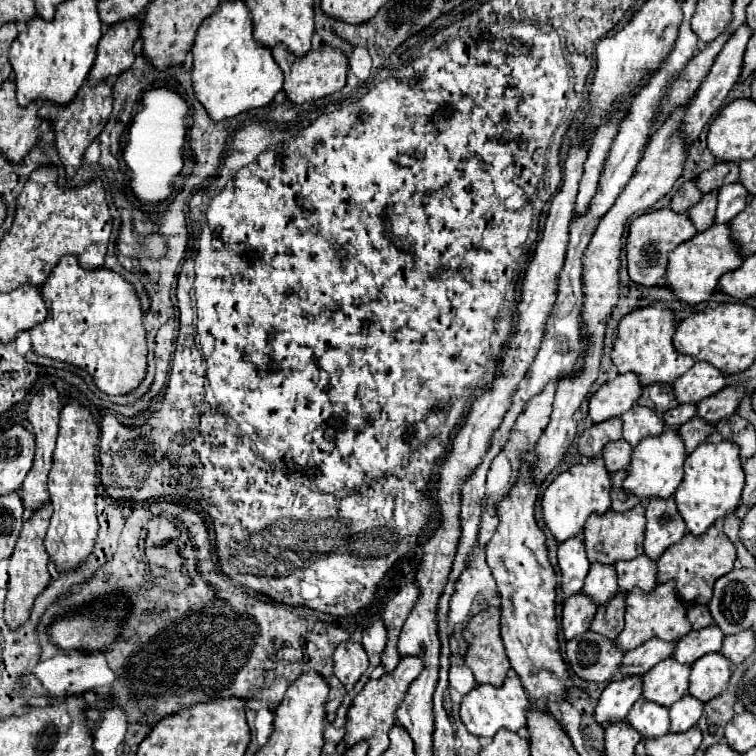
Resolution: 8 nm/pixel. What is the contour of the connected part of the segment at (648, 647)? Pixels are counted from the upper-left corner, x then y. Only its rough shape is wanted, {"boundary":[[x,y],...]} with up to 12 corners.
{"boundary":[[647,640],[625,652],[619,674],[643,676],[673,652],[673,644]]}

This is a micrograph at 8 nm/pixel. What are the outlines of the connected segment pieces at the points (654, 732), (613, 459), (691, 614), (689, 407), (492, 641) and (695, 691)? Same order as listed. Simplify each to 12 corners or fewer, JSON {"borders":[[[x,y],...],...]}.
{"borders":[[[639,698],[625,722],[643,738],[669,732],[669,710]],[[625,440],[601,452],[607,472],[627,470],[633,448]],[[697,604],[687,608],[691,630],[713,624],[709,608]],[[681,404],[663,414],[665,426],[689,422],[697,414],[695,404]],[[485,608],[463,630],[463,660],[477,684],[501,686],[509,660],[499,608]],[[719,652],[691,664],[687,694],[701,702],[725,690],[731,664]]]}

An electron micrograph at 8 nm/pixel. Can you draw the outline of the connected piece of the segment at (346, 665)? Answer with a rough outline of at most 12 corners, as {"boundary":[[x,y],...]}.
{"boundary":[[355,640],[333,652],[333,674],[347,690],[369,666]]}

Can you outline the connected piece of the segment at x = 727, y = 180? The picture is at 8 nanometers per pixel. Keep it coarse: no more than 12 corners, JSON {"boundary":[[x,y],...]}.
{"boundary":[[717,162],[697,176],[703,194],[739,178],[735,162]]}

